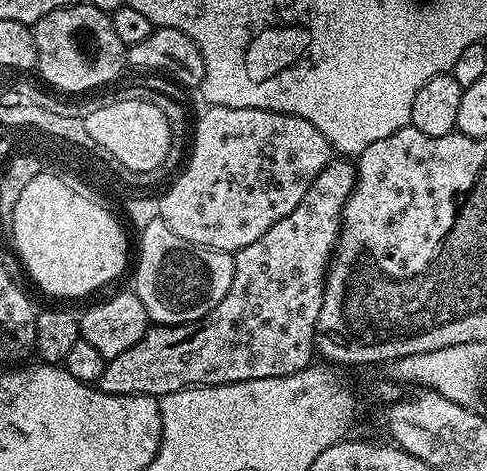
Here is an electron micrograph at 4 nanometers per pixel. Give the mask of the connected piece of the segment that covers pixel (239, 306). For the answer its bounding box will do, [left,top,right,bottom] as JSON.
[97,159,356,399]

